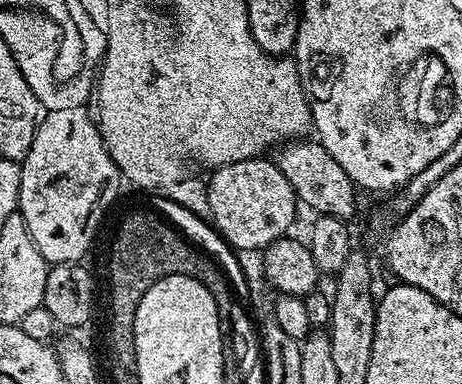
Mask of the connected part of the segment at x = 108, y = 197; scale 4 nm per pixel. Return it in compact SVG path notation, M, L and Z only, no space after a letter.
M83 106L47 110L37 124L30 151L21 161L22 182L18 211L26 220L35 245L50 265L75 264L84 259L106 211L115 201L120 185L122 186L120 169L105 147L97 122L86 112L88 111Z

